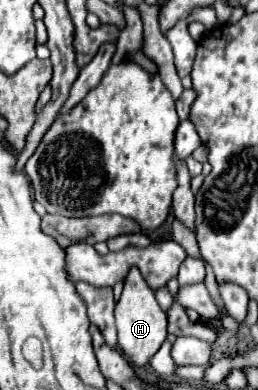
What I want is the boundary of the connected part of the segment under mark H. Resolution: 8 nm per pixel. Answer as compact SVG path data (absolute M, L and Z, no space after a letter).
M134 267L126 275L124 291L116 303L114 317L116 317L120 351L130 357L132 365L146 365L166 339L166 313L160 309L154 291L148 287L148 283L144 283L144 277Z

